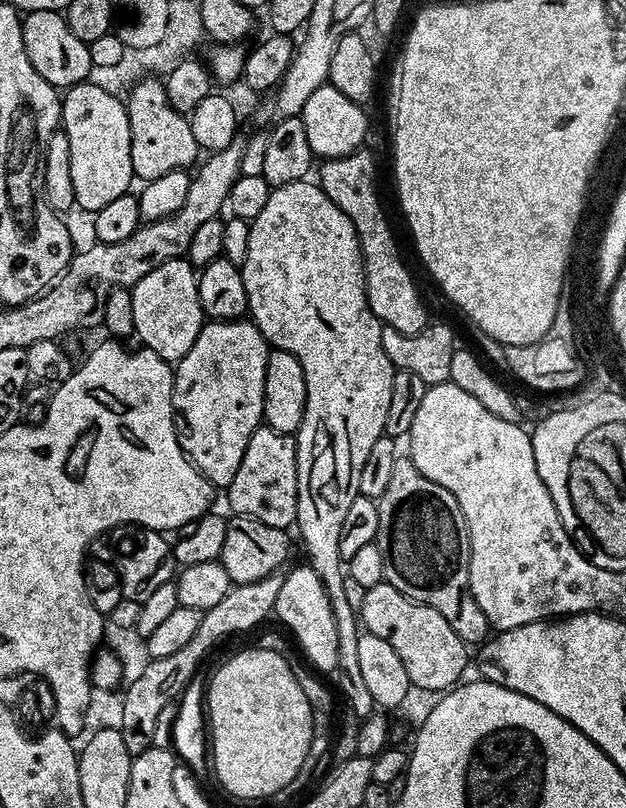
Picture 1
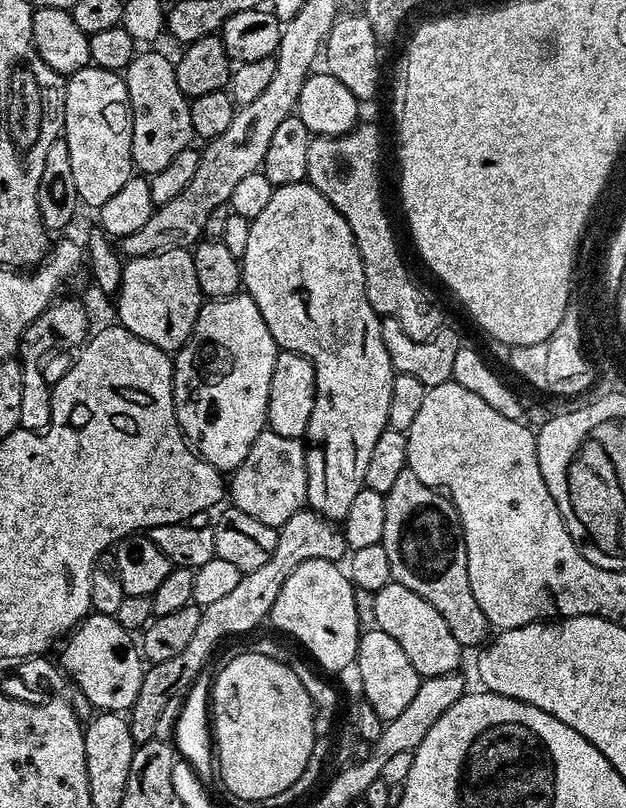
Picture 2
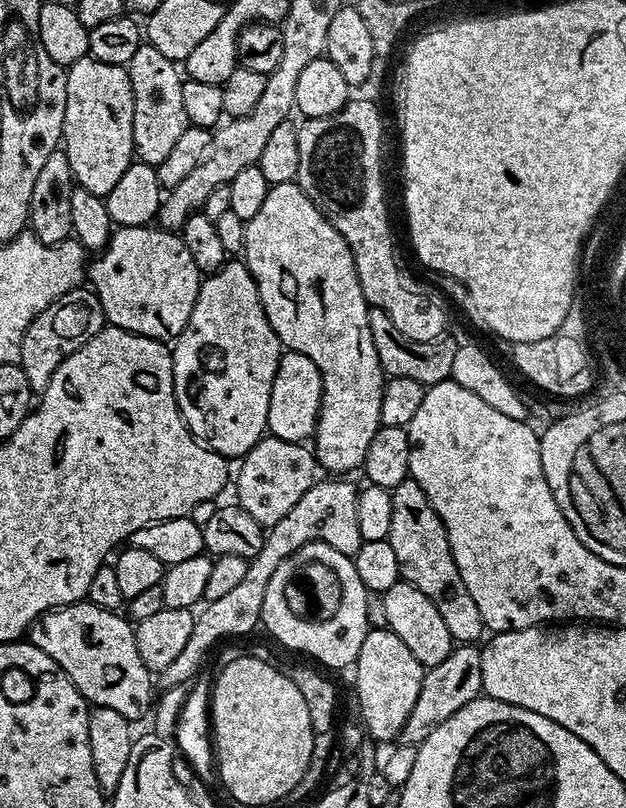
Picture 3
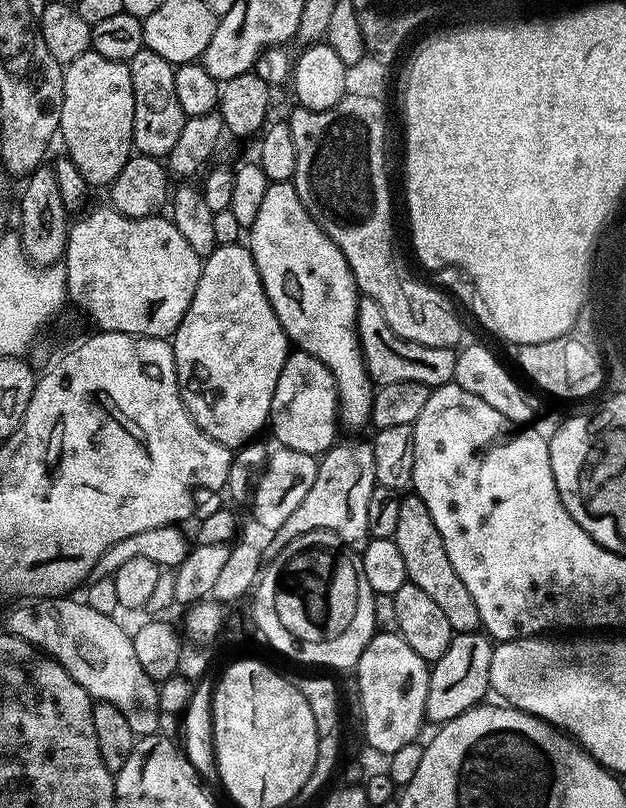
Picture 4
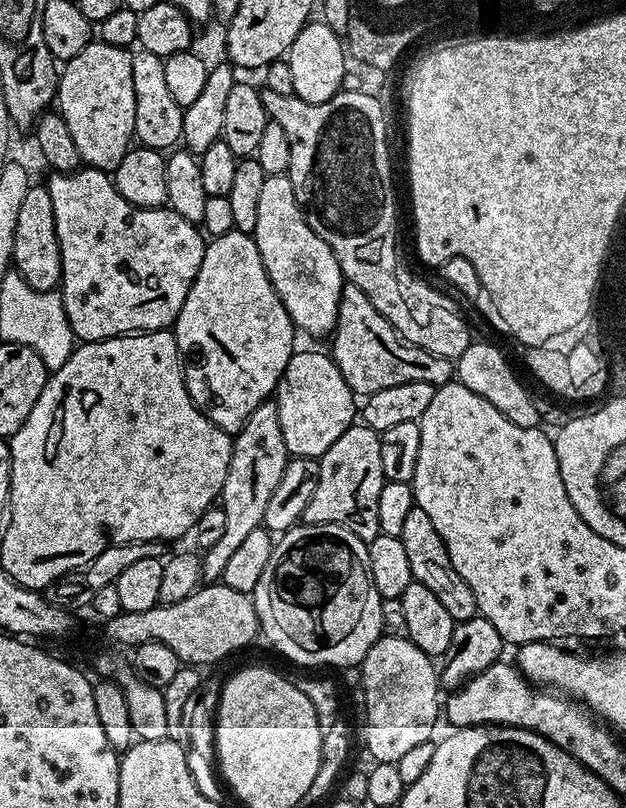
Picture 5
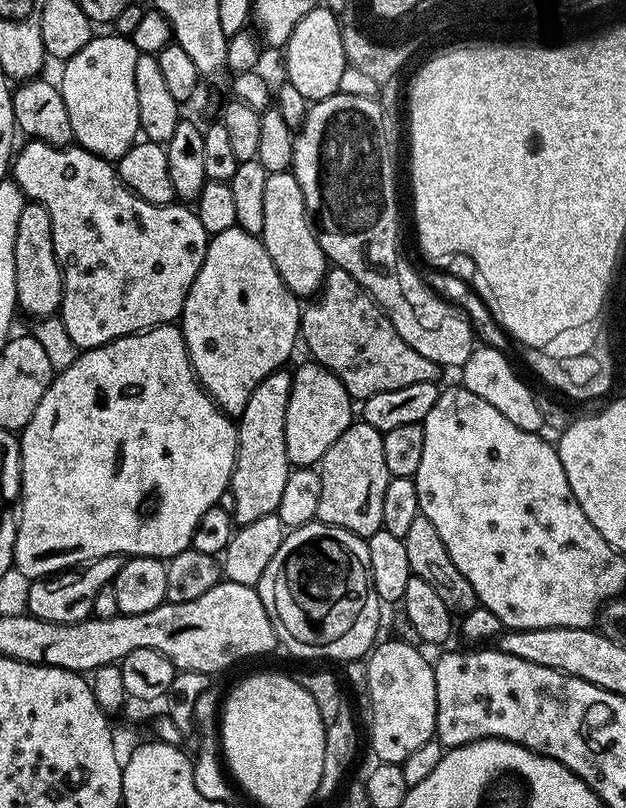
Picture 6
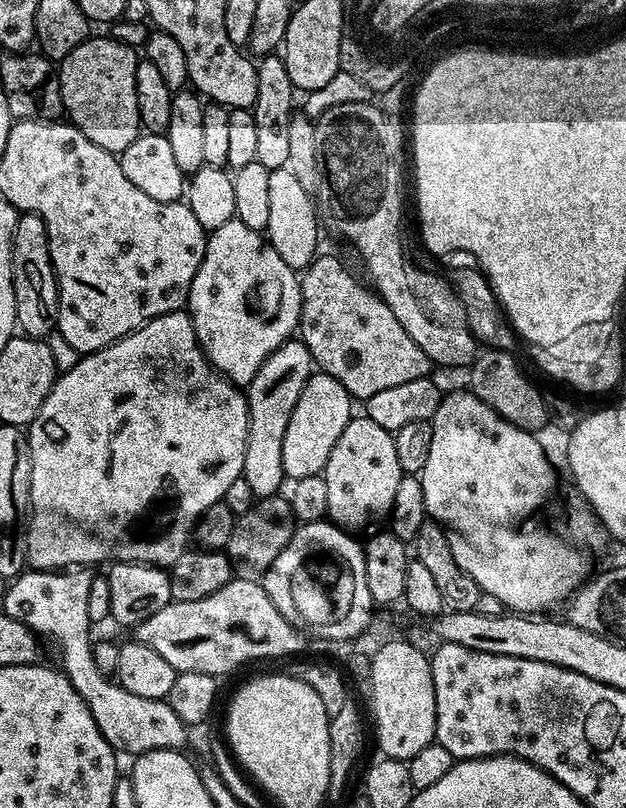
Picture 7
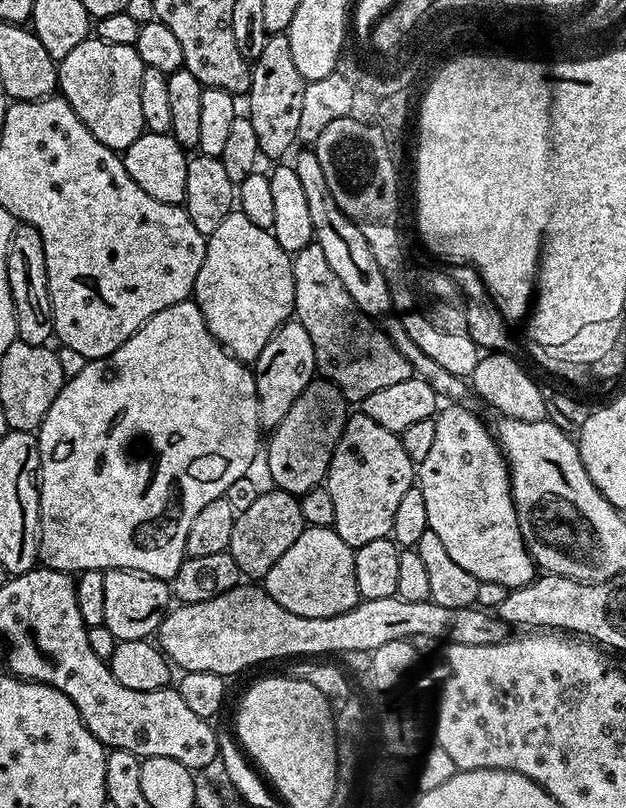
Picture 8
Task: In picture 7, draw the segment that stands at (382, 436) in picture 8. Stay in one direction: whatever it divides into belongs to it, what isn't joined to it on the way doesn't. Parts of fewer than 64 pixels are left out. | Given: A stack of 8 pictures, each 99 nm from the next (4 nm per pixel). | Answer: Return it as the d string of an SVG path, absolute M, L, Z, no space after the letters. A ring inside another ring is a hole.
M356 414L346 430L342 430L338 442L334 442L322 475L330 489L327 519L349 534L361 534L383 525L380 523L391 517L398 482L406 474L398 466L393 433L378 426L367 414Z

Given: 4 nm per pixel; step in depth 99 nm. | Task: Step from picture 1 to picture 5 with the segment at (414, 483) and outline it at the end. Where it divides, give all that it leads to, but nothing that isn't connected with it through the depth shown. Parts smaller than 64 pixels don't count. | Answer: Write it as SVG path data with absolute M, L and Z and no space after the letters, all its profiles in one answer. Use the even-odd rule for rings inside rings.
M412 507L410 514L406 517L406 522L402 525L402 534L399 538L402 547L406 549L406 558L410 562L413 581L426 586L426 590L431 590L438 598L438 602L442 602L442 606L446 606L452 620L459 622L474 618L478 614L474 590L470 590L470 586L466 586L466 582L458 574L458 570L454 570L454 562L450 562L450 554L438 534L438 530L434 530L434 522L430 522L426 510Z

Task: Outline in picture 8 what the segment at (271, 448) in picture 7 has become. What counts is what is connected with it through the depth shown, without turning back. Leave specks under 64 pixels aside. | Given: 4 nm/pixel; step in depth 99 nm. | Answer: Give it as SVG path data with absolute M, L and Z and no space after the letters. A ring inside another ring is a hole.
M292 318L288 323L272 335L270 342L258 354L254 362L254 375L256 377L256 393L258 394L258 418L261 429L276 428L286 418L290 406L298 402L298 394L310 386L317 375L316 359L314 358L314 342L310 342L310 334L306 334L306 326Z

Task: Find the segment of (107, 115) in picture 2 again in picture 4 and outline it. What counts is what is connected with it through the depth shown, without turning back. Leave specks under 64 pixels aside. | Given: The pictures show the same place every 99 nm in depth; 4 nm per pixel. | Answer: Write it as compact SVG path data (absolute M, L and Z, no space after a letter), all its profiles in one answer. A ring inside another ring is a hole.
M86 51L64 68L64 97L60 115L59 135L64 136L64 148L68 159L78 166L78 174L86 178L93 188L111 186L122 174L122 166L134 155L132 131L134 130L134 90L127 63L122 60L102 58L102 54Z

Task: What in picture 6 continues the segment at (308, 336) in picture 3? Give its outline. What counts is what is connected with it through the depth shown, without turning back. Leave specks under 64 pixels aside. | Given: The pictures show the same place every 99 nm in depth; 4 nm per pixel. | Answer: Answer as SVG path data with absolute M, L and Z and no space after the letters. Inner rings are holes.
M290 170L269 172L263 204L266 213L262 233L264 248L270 254L282 282L286 282L286 286L298 298L315 297L321 291L330 261L324 255L316 237L316 229L308 218L308 211L302 198L302 186L298 186L296 175Z

